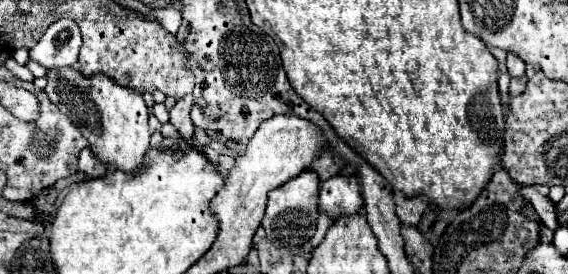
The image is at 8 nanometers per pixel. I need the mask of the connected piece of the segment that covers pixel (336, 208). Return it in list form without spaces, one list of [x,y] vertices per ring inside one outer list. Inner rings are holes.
[[[335,175],[321,183],[317,205],[319,211],[327,213],[333,221],[345,215],[355,215],[363,205],[355,175]]]

